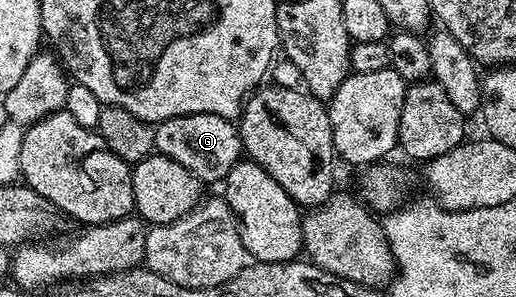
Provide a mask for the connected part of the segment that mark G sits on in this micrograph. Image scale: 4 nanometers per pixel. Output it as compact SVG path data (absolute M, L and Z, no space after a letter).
M178 115L159 122L155 131L155 152L174 159L174 163L182 163L182 167L186 167L186 171L193 173L202 183L223 182L228 172L242 160L244 144L240 142L237 122L222 115Z

